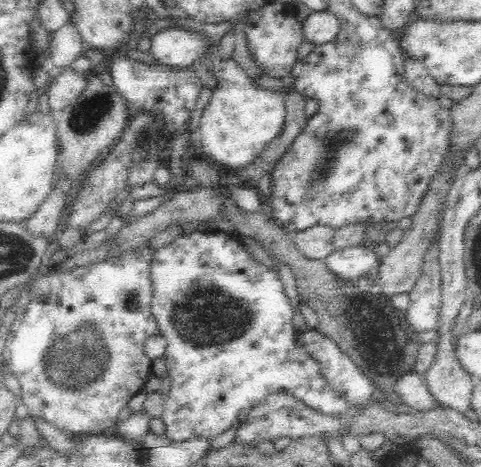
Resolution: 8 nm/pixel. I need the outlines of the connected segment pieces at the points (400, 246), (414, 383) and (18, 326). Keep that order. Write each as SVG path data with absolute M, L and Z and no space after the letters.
M442 162L442 166L440 166L438 174L434 176L427 194L424 194L424 202L422 202L420 210L411 217L411 227L403 232L400 242L392 247L388 254L384 254L379 258L379 265L377 266L379 271L378 291L382 295L392 298L395 295L409 294L410 290L413 290L414 285L418 282L420 268L422 262L424 262L426 250L430 248L430 242L434 238L434 232L436 232L438 226L437 216L439 210L444 208L443 202L446 201L446 194L448 194L450 184L452 184L451 168L447 168L445 162Z
M413 371L402 374L393 385L393 390L399 396L400 403L404 403L409 411L425 411L438 405L420 374Z
M144 244L140 249L130 250L118 258L110 257L100 263L91 265L88 268L79 267L70 273L59 273L58 275L44 274L36 278L28 287L26 296L27 302L20 303L16 310L15 320L5 340L2 360L8 365L13 374L16 374L21 386L21 398L27 406L29 416L42 415L44 419L55 424L58 428L73 432L75 437L80 435L102 433L112 431L119 421L120 412L128 406L128 401L146 386L150 376L151 359L144 352L144 342L151 336L158 336L159 328L155 317L151 312L152 287L148 266L154 256L154 251L149 244Z

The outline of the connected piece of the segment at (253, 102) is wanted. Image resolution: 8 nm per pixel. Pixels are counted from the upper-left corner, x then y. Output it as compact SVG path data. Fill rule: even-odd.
M214 58L209 64L214 64L216 87L199 124L203 155L230 168L246 169L283 129L287 113L284 94L252 84L240 64L231 58L221 62Z

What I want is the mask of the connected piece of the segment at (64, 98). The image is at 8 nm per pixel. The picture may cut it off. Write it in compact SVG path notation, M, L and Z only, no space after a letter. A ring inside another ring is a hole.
M64 68L56 77L51 78L48 88L49 105L55 115L68 106L85 87L85 73L72 68Z

